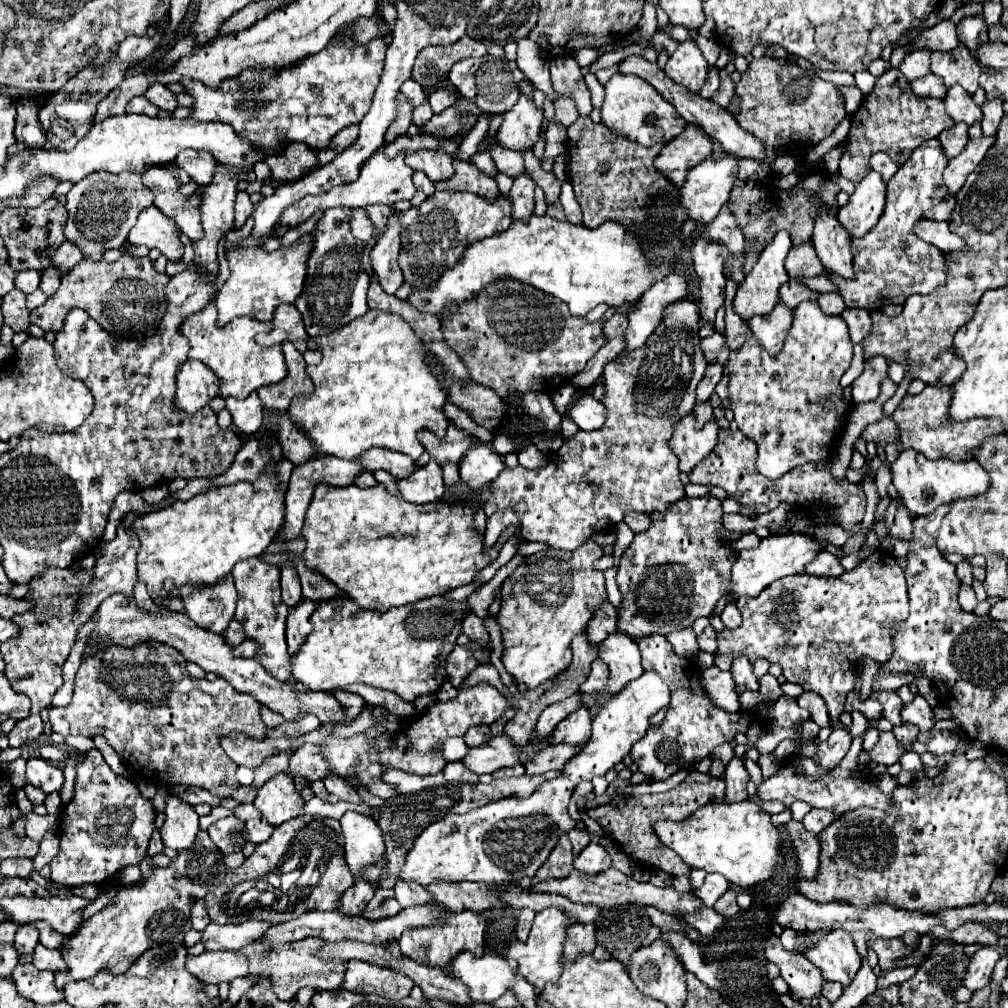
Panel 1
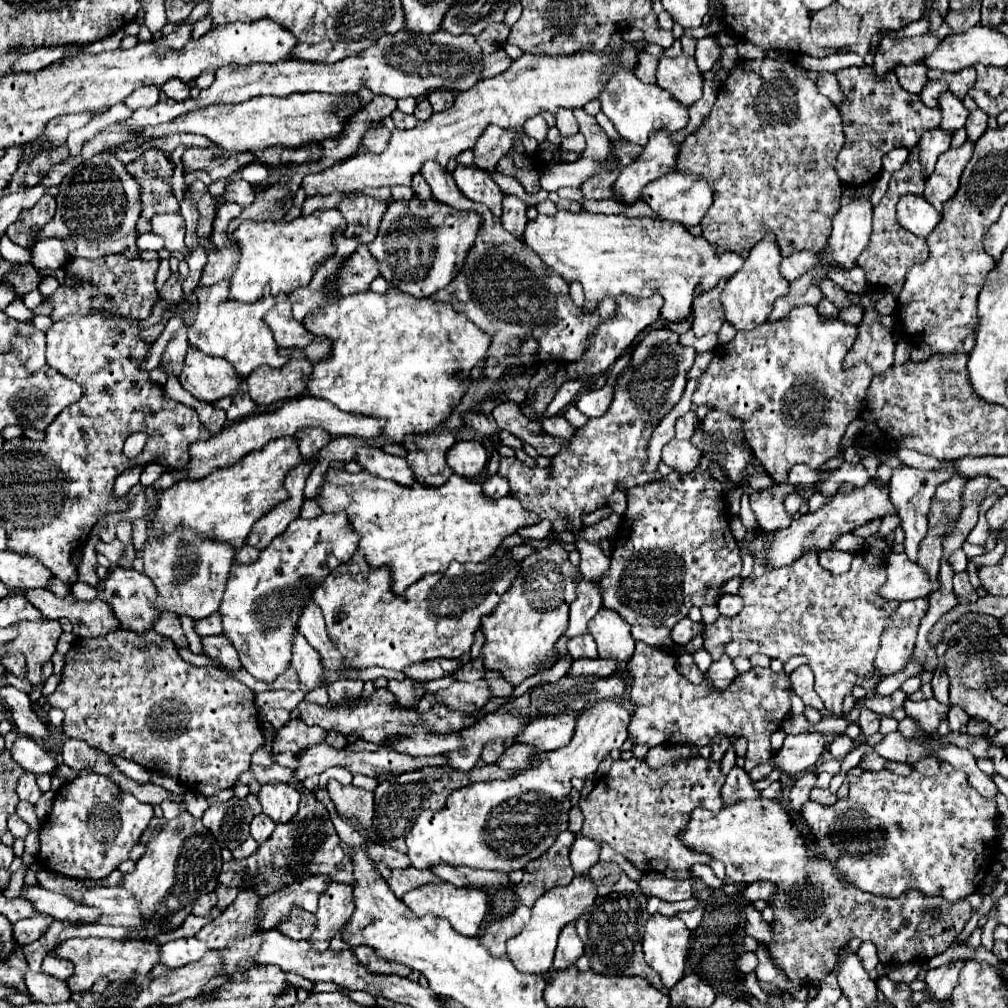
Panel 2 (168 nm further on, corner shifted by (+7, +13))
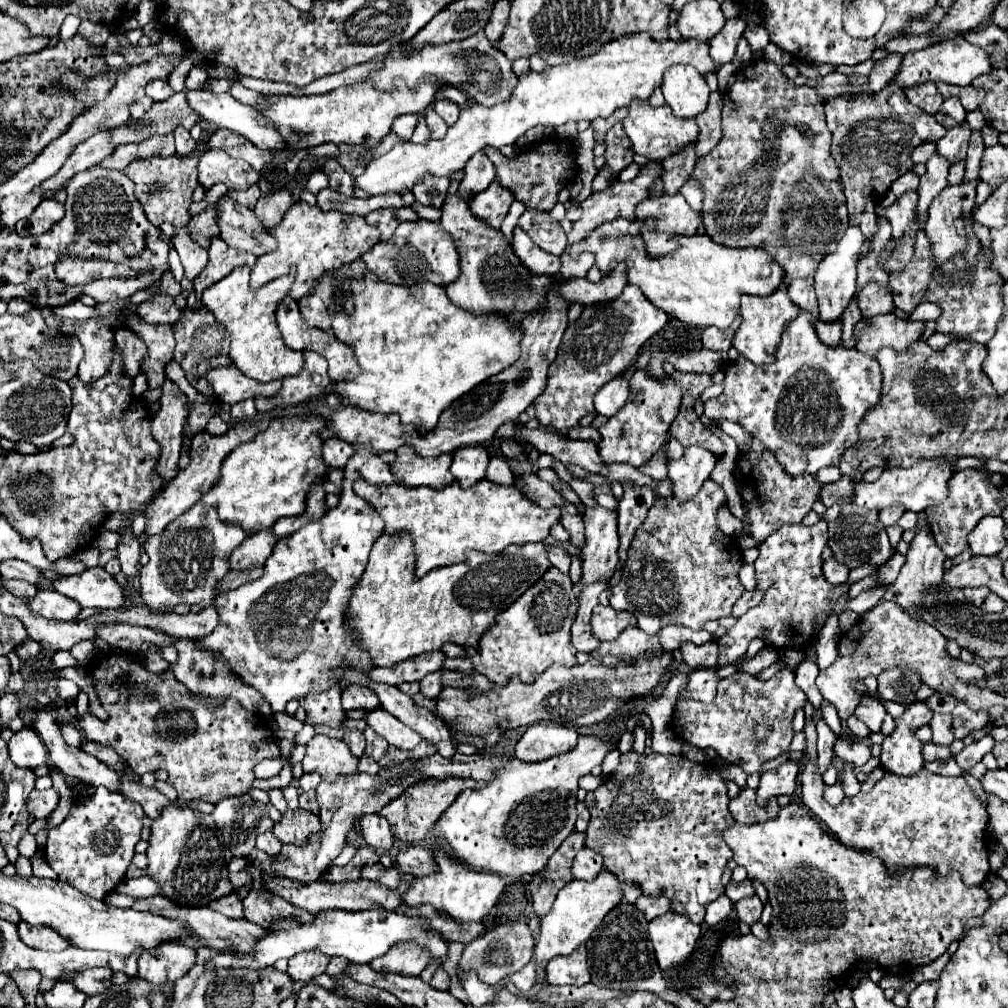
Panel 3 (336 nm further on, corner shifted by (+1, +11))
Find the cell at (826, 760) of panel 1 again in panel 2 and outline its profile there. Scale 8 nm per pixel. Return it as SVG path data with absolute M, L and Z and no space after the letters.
M801 733L787 735L783 747L775 753L775 765L783 773L799 775L811 771L825 753L829 737L825 733Z

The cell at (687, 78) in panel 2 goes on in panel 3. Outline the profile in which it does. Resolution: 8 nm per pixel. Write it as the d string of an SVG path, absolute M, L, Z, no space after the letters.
M675 65L667 71L667 77L661 85L665 103L673 109L675 117L693 119L707 109L709 87L695 69L689 65Z

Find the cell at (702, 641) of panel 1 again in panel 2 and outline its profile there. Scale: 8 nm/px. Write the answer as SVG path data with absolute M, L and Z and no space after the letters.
M689 617L681 619L681 623L677 623L677 627L671 629L671 639L677 645L687 645L693 637L697 637L703 631L703 621L693 623Z

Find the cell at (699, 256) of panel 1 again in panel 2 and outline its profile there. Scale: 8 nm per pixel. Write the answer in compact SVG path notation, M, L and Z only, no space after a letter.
M721 279L713 289L701 293L693 301L693 333L697 337L703 337L709 331L719 331L721 323L725 321L723 307L719 301L719 295L723 291L725 279Z

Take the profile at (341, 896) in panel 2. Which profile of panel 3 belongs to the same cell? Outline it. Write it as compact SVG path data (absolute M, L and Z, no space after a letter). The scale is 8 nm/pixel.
M297 953L289 959L287 975L293 981L305 981L309 983L317 975L325 973L325 967L329 965L331 957L323 957L323 953Z

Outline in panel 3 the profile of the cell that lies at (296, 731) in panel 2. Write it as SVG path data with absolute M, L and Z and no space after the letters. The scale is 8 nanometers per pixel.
M315 735L307 743L307 753L303 759L305 773L315 771L323 781L337 781L341 775L357 773L359 759L351 755L343 739L331 739L325 735Z

